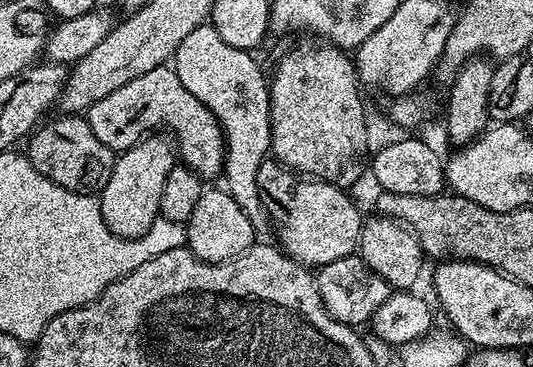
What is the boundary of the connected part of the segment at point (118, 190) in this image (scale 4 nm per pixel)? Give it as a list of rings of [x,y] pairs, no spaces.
[[[146,136],[136,142],[130,150],[120,151],[111,168],[111,180],[107,180],[107,184],[101,189],[99,201],[103,220],[107,228],[111,228],[111,232],[115,232],[115,236],[120,238],[141,238],[161,213],[159,199],[163,197],[163,184],[175,164],[175,146],[168,137],[165,137],[166,139],[157,137],[161,136]]]

